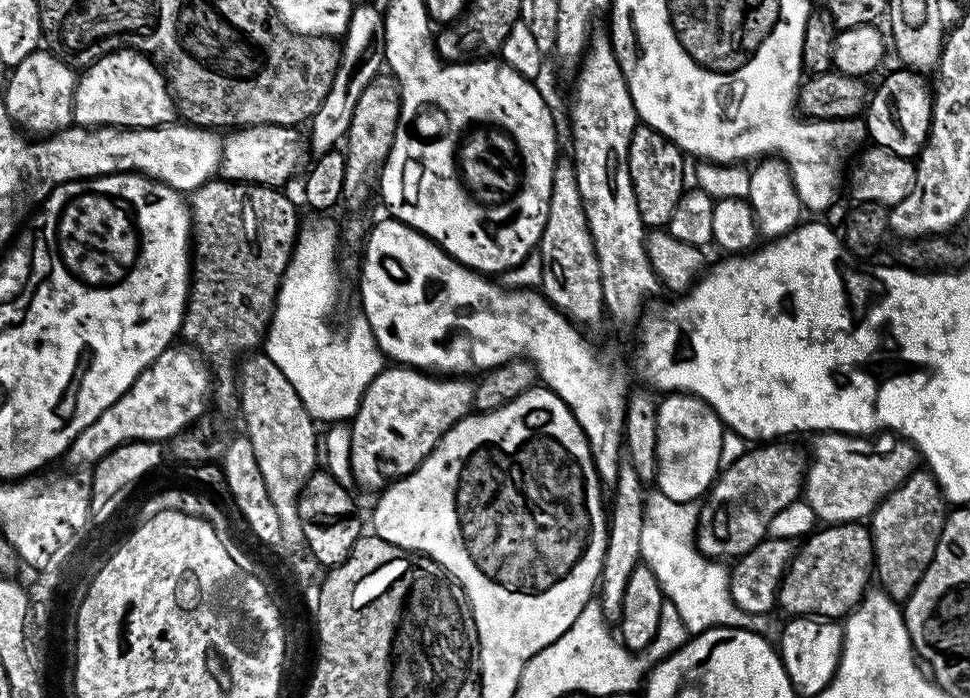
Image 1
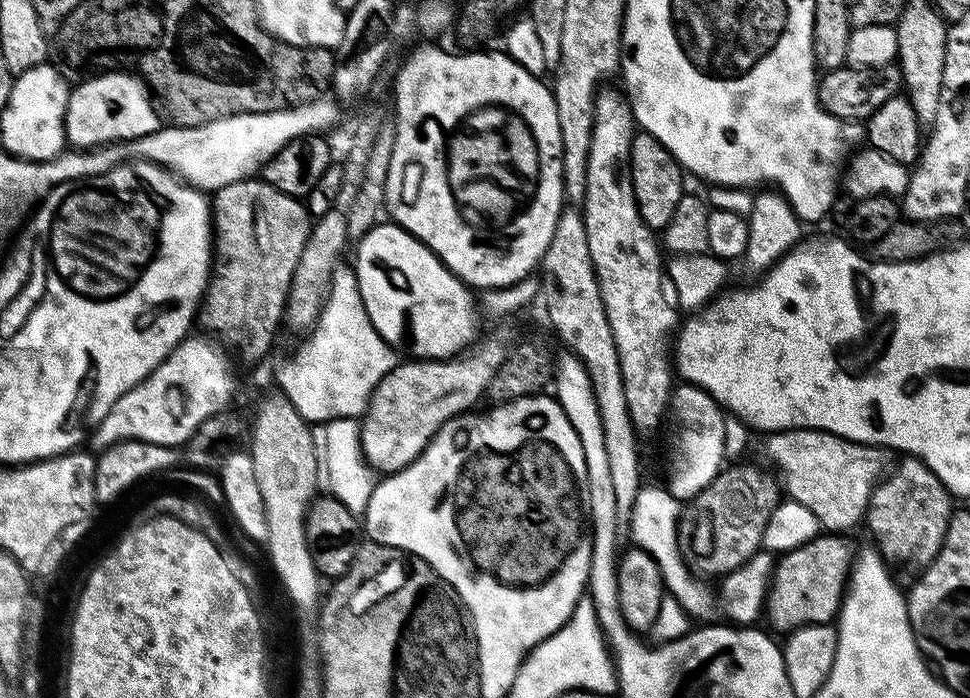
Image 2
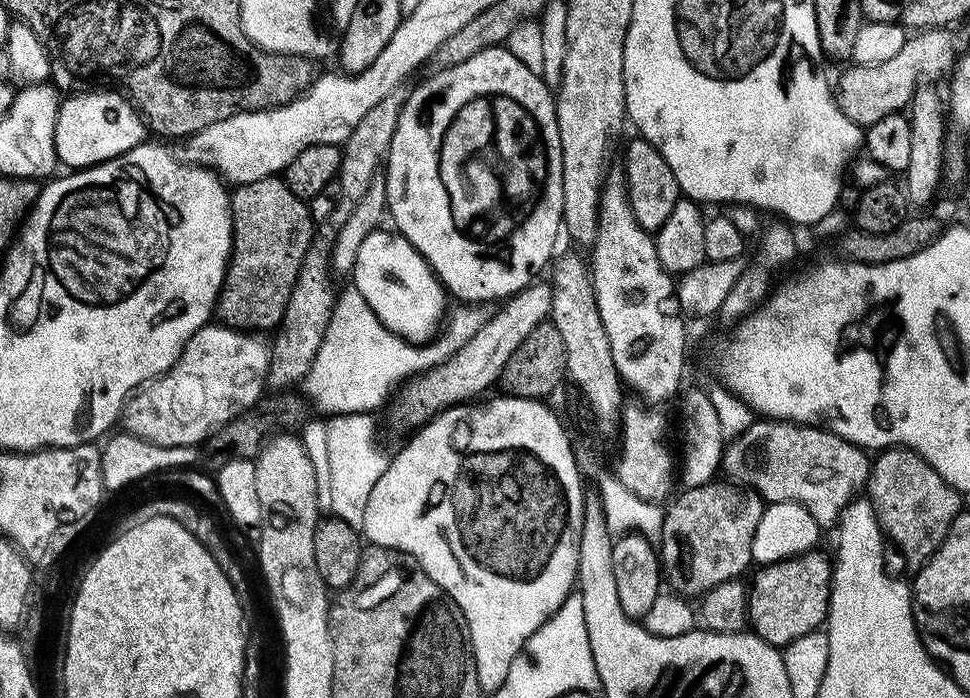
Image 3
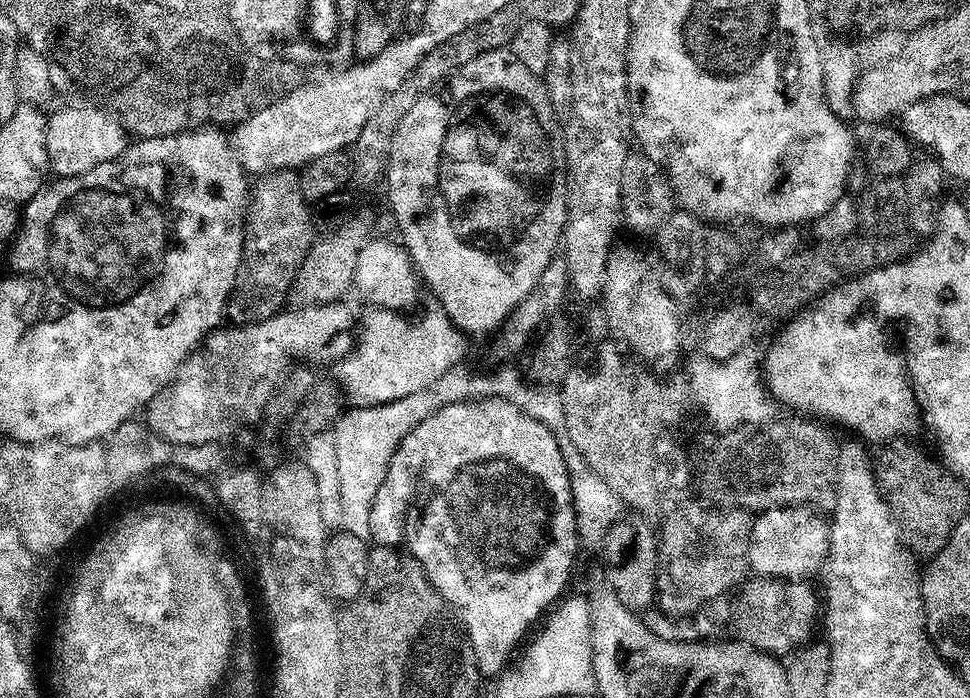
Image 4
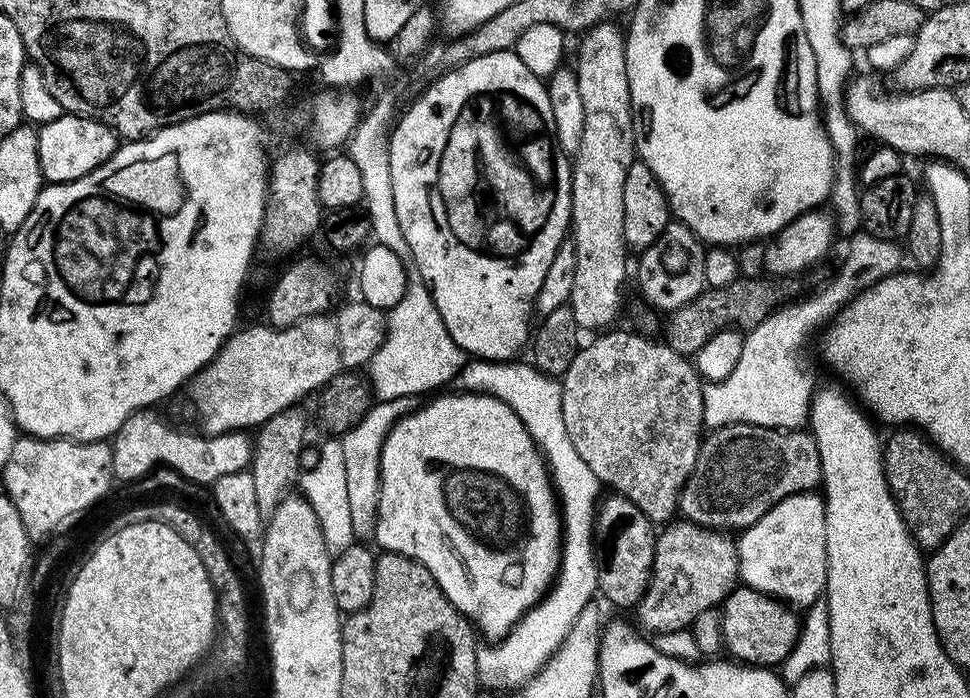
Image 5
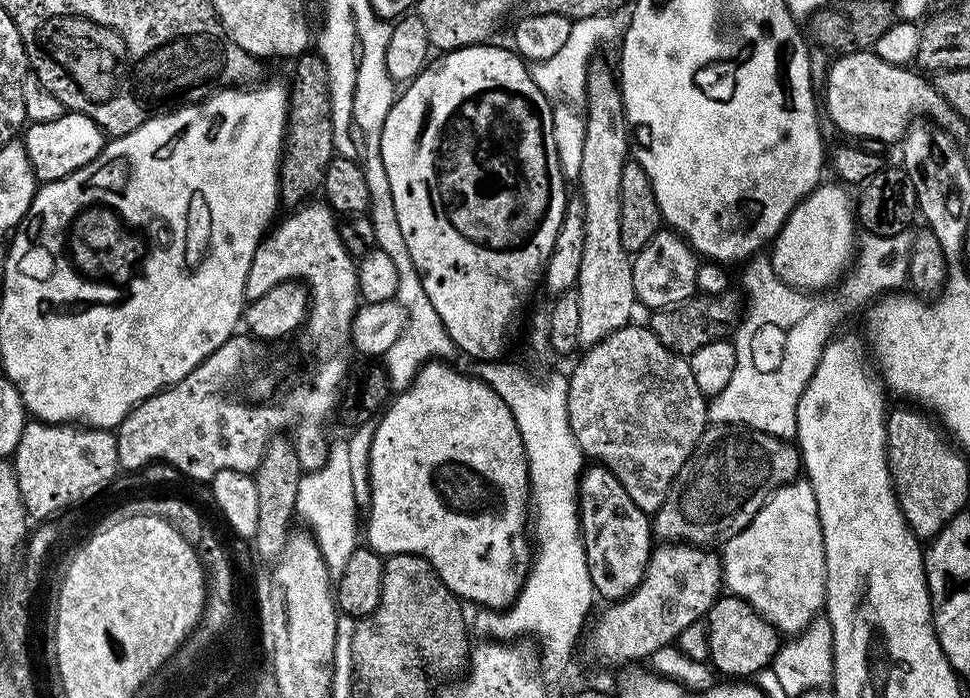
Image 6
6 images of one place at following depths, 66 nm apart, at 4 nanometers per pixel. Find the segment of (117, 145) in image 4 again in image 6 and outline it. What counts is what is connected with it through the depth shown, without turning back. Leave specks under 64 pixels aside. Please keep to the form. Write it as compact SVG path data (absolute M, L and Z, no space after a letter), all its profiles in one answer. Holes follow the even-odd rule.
M65 111L64 116L54 118L54 122L29 123L23 129L22 143L37 181L47 182L66 178L97 160L106 143L106 134L95 122L86 118L86 114Z

